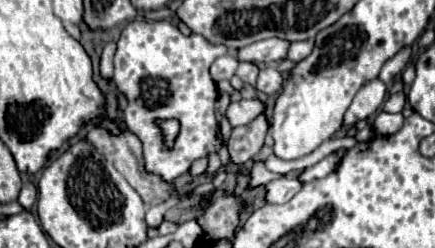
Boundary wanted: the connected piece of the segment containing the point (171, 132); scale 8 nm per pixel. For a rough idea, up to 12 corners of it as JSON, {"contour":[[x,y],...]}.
{"contour":[[157,121],[171,147],[179,133],[177,121]]}

